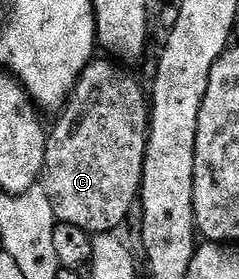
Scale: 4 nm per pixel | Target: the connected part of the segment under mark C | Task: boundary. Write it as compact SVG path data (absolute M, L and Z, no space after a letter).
M109 59L92 60L46 139L39 187L51 203L57 223L77 226L91 236L121 229L141 193L149 105L144 88L142 92L124 71Z

